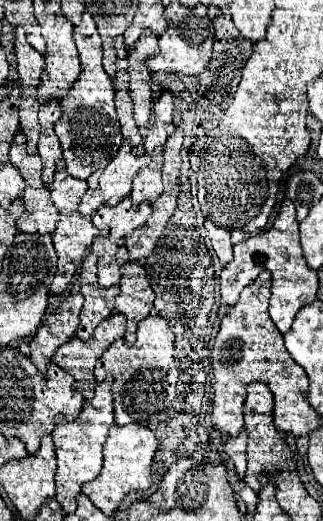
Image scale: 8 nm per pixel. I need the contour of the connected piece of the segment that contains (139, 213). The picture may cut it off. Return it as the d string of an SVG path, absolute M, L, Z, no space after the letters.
M126 199L126 201L120 201L120 205L116 207L98 209L98 213L92 217L92 223L102 231L102 235L120 243L128 233L132 233L134 229L140 229L150 217L150 213L152 213L152 207L148 203L134 207L130 199Z

